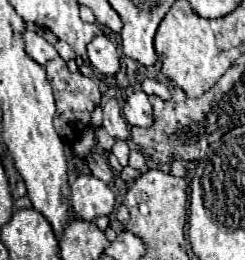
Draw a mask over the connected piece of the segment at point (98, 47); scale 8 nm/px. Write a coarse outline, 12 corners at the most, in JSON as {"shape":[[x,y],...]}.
{"shape":[[106,35],[88,43],[88,59],[102,75],[116,75],[120,59]]}

